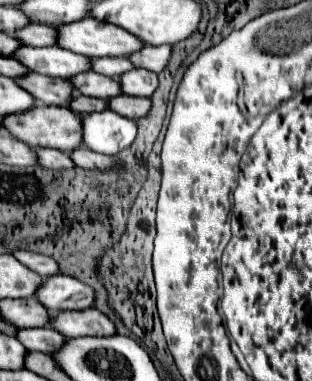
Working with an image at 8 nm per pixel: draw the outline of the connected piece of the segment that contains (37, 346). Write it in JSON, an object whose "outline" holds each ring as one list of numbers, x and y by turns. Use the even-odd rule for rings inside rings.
{"outline":[[42,327,42,329,20,329,18,341,28,351,56,353,64,345,66,337,62,333,56,333,56,329,52,329,52,327]]}

